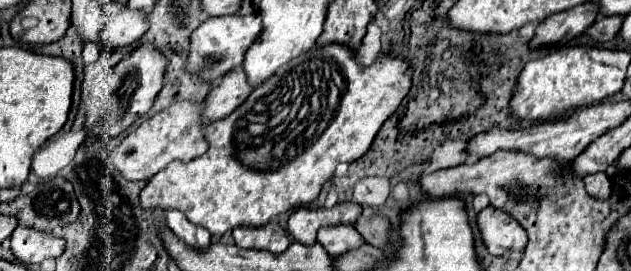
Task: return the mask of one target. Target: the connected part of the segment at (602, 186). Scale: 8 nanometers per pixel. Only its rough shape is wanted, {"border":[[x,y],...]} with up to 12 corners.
{"border":[[606,174],[582,178],[586,192],[596,198],[610,196],[610,178]]}

